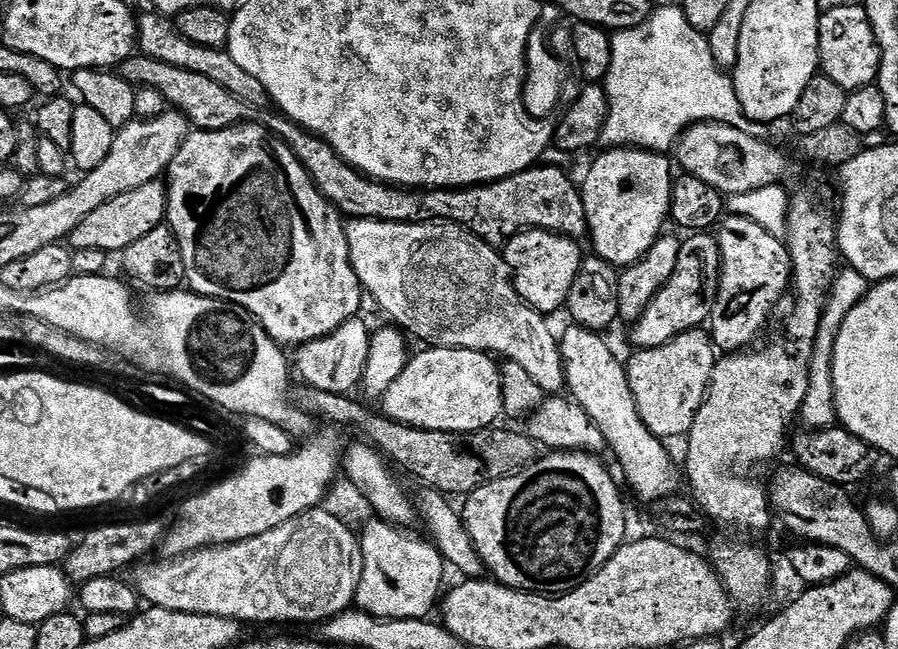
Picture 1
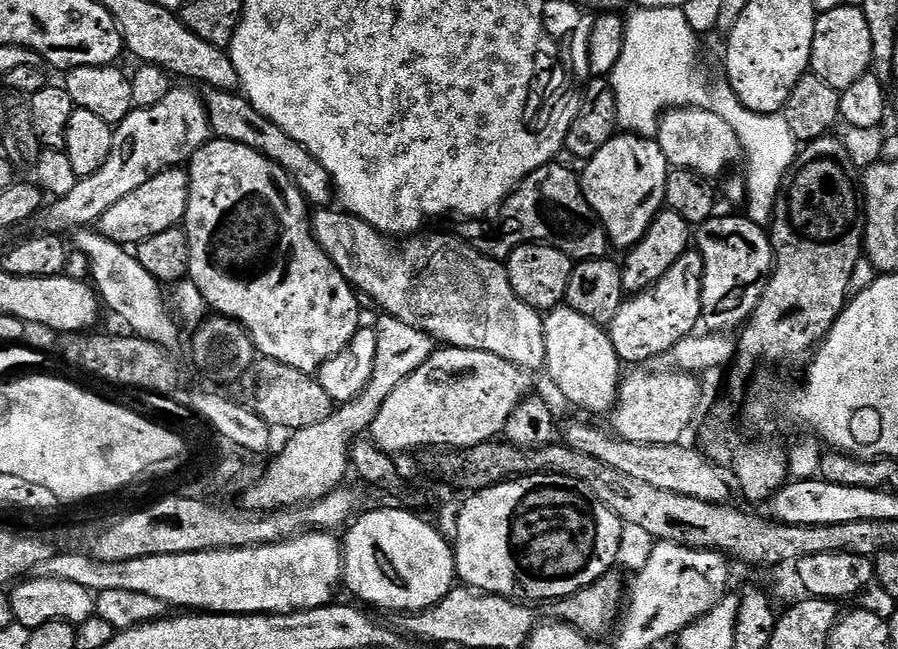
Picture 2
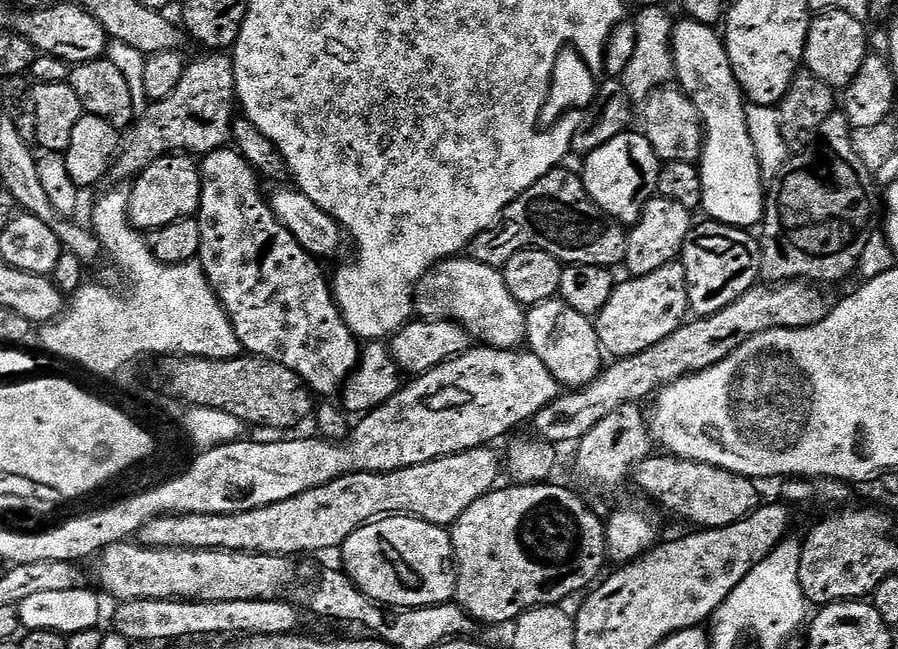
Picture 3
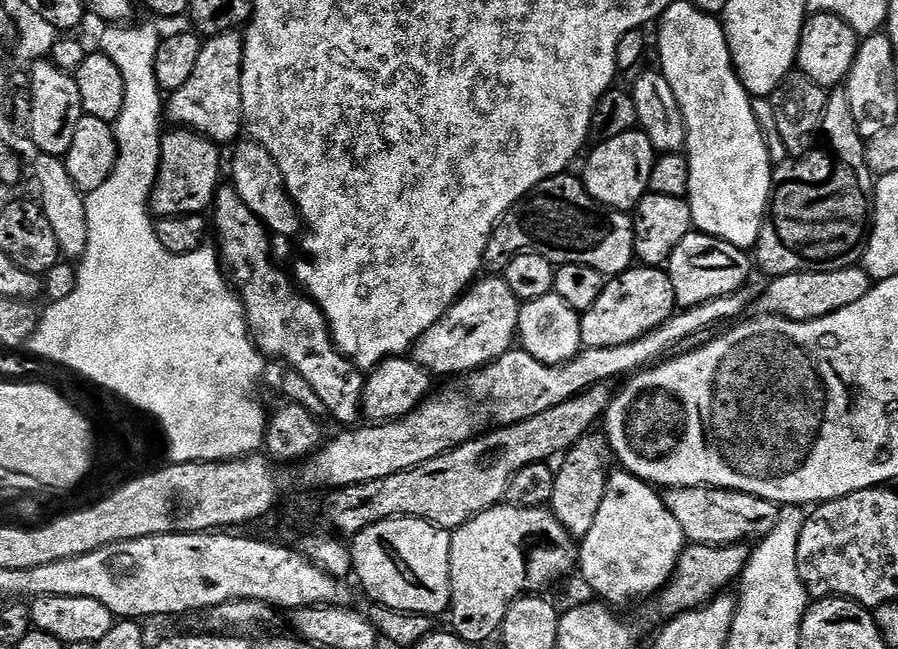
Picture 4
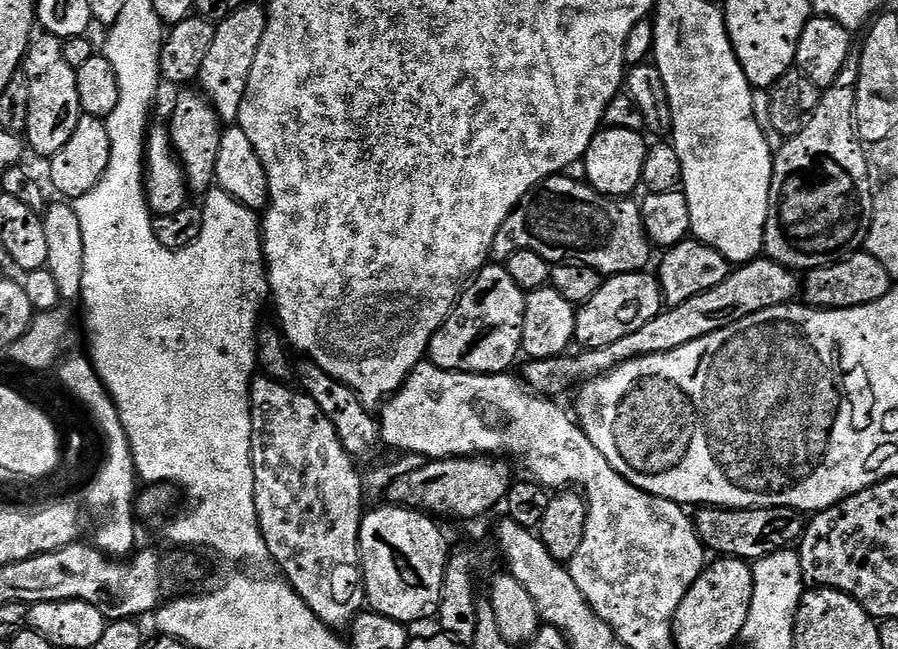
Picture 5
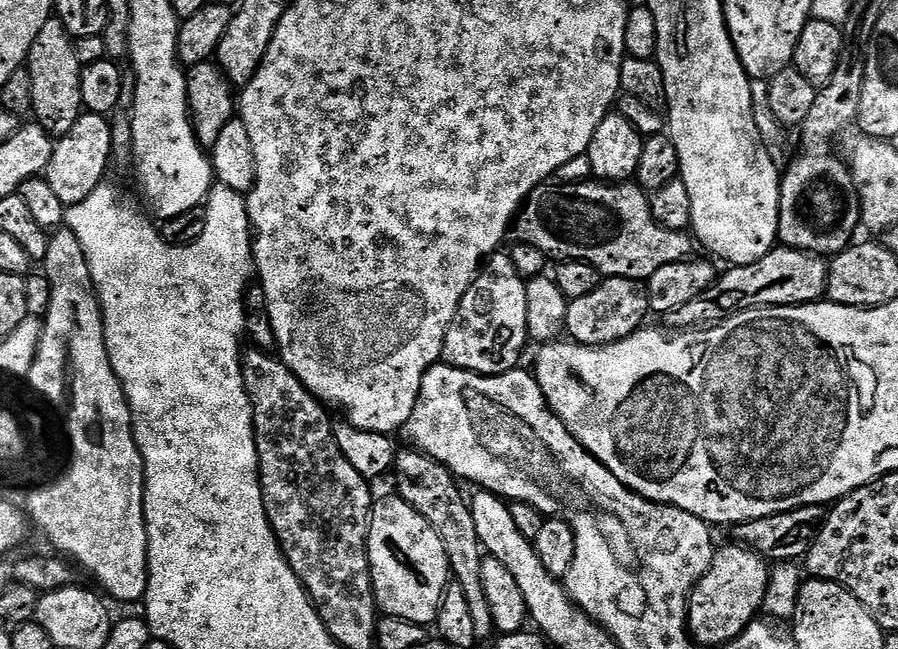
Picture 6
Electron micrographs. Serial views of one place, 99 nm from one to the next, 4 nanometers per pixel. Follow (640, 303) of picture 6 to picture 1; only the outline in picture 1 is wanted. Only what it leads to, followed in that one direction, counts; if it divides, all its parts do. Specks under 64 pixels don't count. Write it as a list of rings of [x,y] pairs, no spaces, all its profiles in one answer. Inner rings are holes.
[[[712,234],[689,235],[680,245],[678,266],[670,274],[670,282],[652,299],[650,306],[631,325],[632,340],[637,349],[657,348],[670,342],[678,334],[700,328],[711,317],[712,304],[716,300],[716,289],[720,283],[720,249]],[[688,239],[688,240],[687,240]]]

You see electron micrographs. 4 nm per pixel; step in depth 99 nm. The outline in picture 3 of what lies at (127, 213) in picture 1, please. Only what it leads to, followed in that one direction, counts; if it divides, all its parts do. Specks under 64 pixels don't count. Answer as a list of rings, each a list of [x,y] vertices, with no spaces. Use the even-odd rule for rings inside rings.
[[[173,154],[156,160],[144,173],[135,177],[133,188],[128,192],[128,217],[132,227],[144,234],[157,228],[165,228],[179,220],[195,217],[200,210],[200,164],[191,155]]]

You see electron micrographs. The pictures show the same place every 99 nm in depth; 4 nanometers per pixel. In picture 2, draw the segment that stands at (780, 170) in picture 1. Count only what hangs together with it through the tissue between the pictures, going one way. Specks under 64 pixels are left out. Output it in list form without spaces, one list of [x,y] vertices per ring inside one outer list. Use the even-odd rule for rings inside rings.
[[[674,108],[665,112],[660,117],[654,138],[673,169],[684,168],[705,178],[713,178],[731,160],[740,160],[742,156],[738,135],[734,134],[727,121],[701,108]]]

